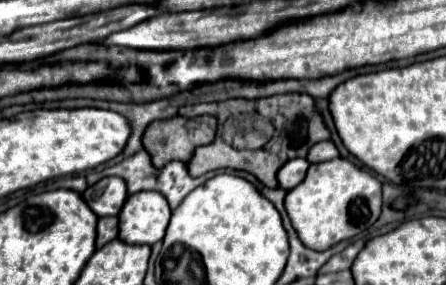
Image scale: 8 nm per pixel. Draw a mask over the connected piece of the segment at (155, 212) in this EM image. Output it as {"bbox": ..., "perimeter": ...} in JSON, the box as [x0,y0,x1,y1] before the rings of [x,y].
{"bbox":[118,191,170,245],"perimeter":[[[156,191],[134,193],[126,199],[118,219],[118,239],[122,239],[124,243],[154,245],[166,233],[170,221],[170,207],[164,195]]]}

